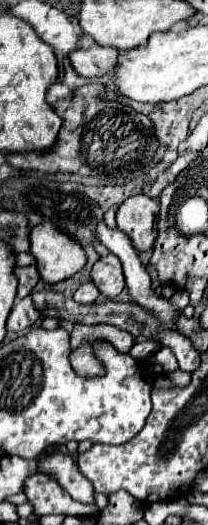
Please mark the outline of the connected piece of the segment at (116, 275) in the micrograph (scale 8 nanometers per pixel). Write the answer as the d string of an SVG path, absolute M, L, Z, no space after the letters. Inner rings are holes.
M108 253L106 257L100 257L90 271L90 279L98 287L102 295L108 299L114 299L124 289L124 273L120 259L114 253Z

